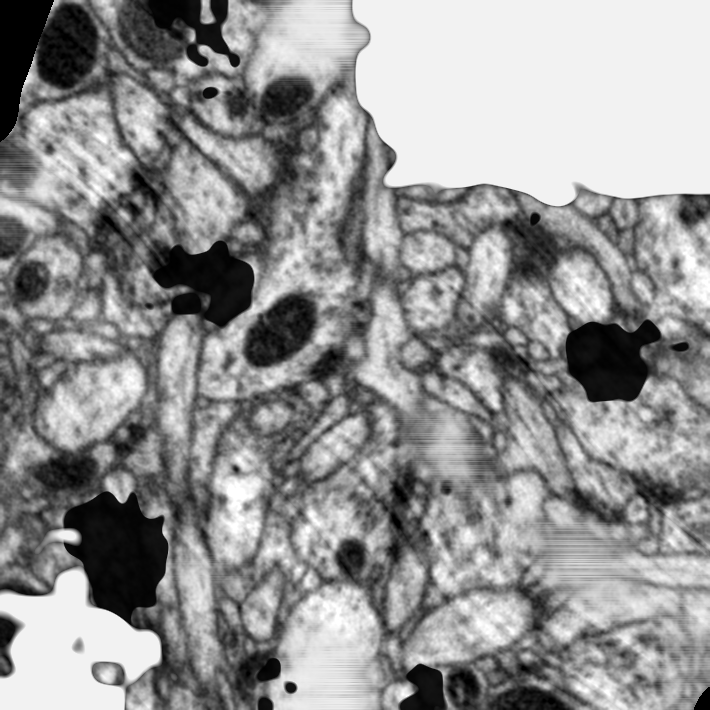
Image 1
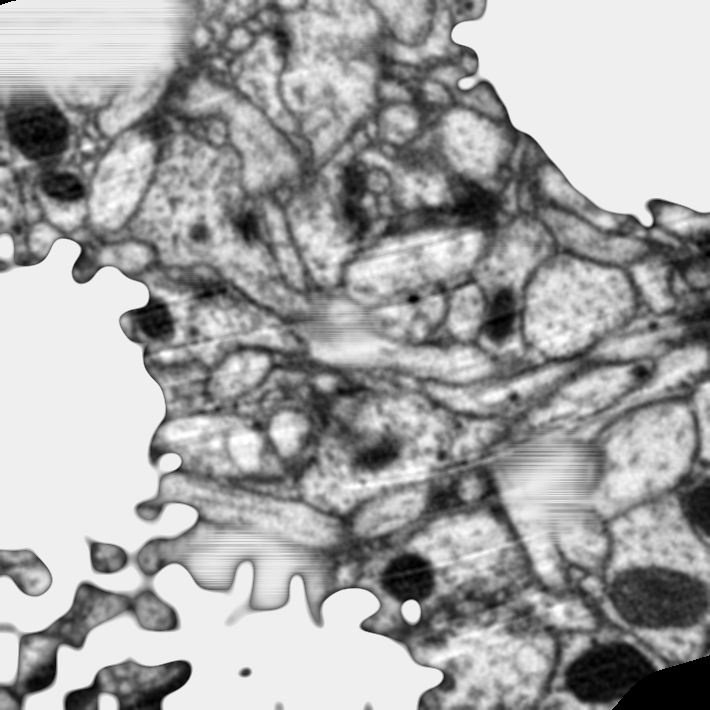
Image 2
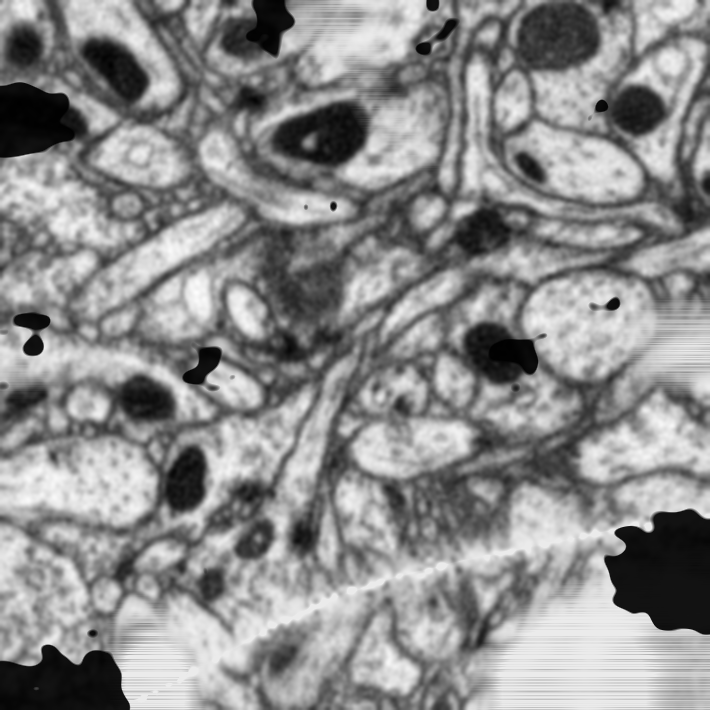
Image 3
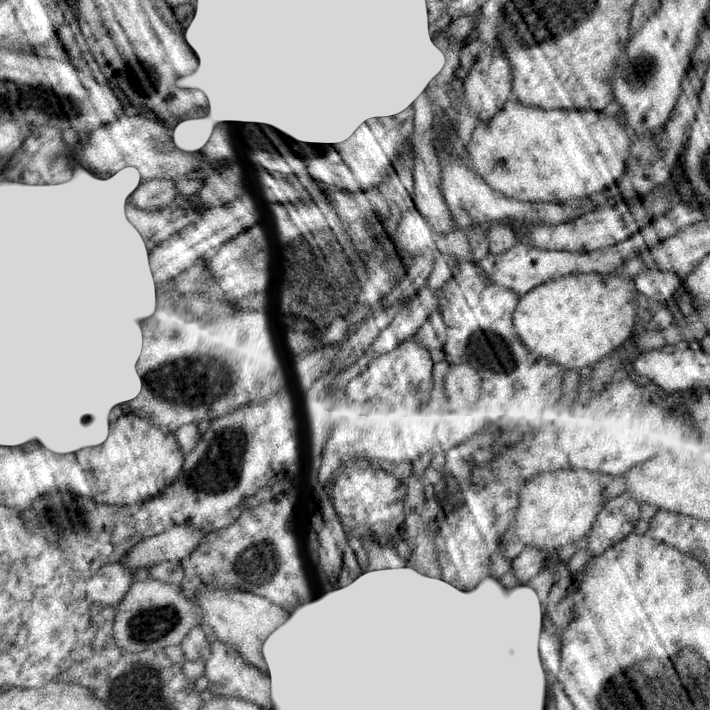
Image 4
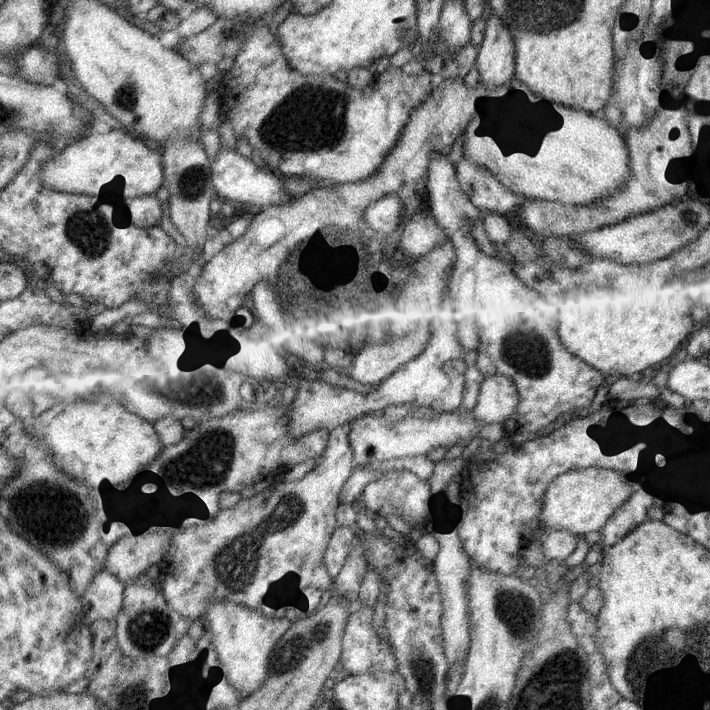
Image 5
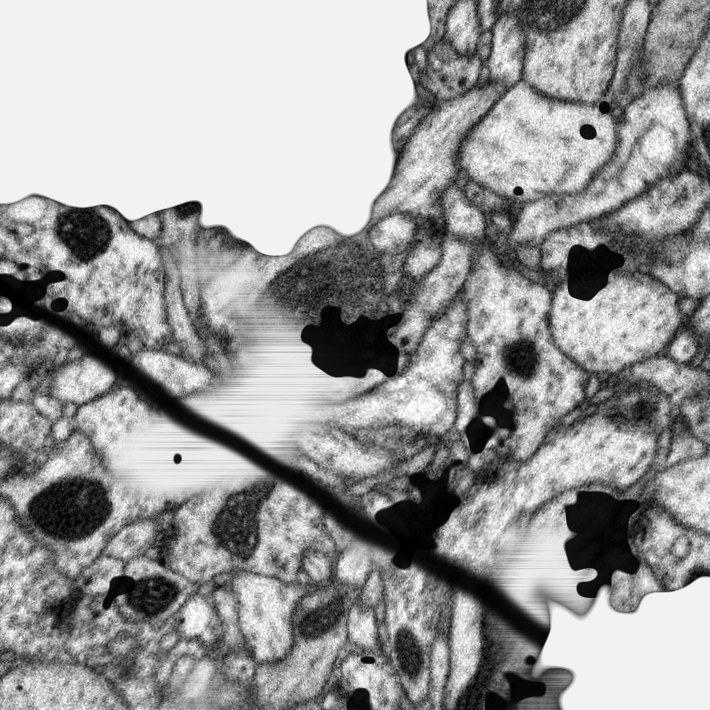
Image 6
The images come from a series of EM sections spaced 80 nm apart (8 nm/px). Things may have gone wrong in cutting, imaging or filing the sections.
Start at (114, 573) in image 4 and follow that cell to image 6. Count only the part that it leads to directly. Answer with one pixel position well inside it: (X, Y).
(102, 575)

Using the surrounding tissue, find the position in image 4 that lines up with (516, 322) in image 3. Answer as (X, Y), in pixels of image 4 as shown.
(507, 328)

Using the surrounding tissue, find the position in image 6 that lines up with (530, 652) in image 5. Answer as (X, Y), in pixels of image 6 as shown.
(505, 661)

